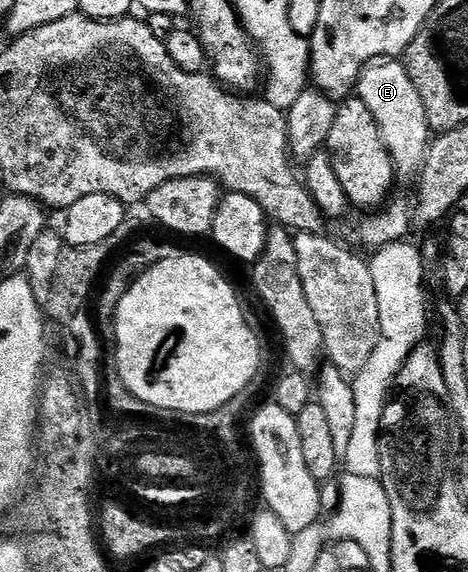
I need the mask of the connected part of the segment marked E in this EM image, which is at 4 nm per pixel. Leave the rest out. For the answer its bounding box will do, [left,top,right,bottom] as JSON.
[356,59,432,178]

